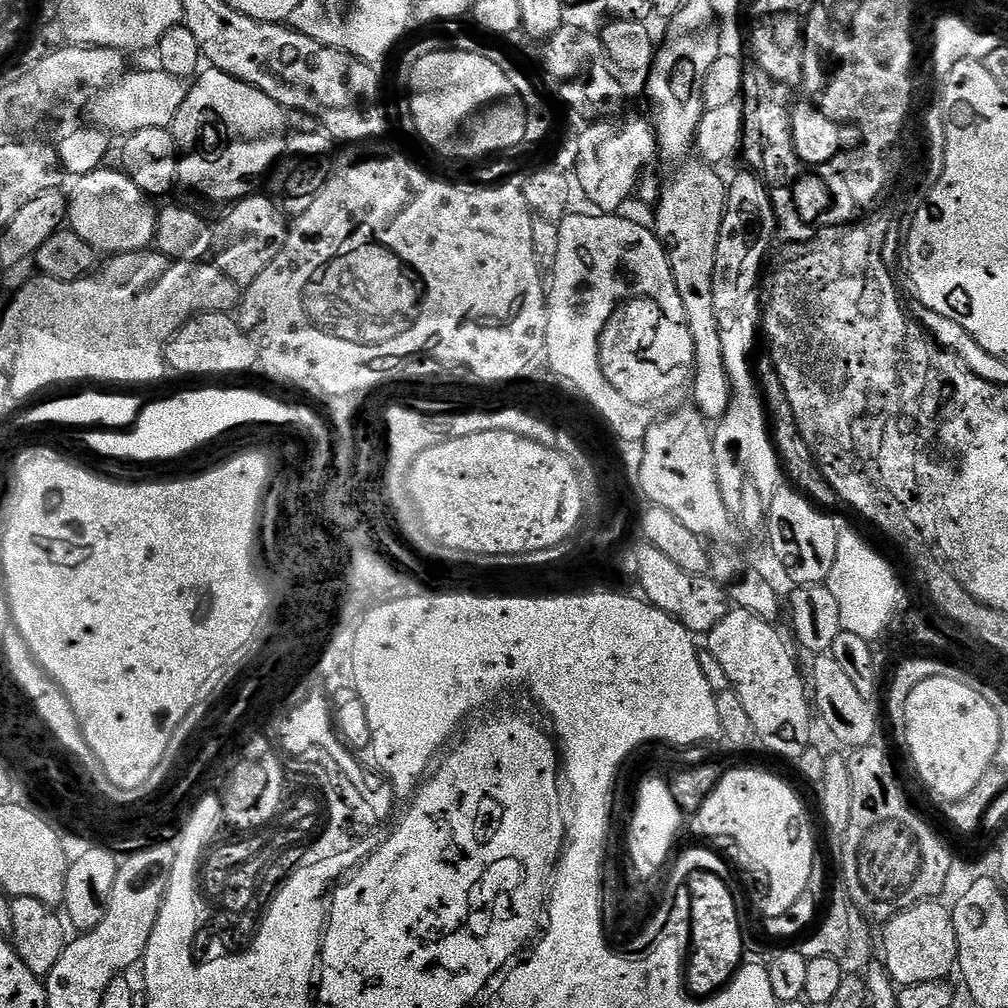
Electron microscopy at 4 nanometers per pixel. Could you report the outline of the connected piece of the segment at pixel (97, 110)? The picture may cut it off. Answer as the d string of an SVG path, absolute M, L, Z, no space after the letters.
M162 70L156 72L125 71L109 88L103 88L91 105L91 123L116 138L133 136L138 130L171 129L182 102L186 102L189 85Z

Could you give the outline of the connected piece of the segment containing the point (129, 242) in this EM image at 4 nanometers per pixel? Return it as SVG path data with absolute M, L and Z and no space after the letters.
M105 166L79 177L73 184L76 185L73 186L68 196L67 223L71 231L76 232L78 238L82 238L82 242L90 245L97 254L108 252L107 255L113 257L127 252L142 252L153 247L156 239L157 209L152 208L153 201L150 197L141 188L134 186L134 182L123 170L116 169L115 172L111 166Z

